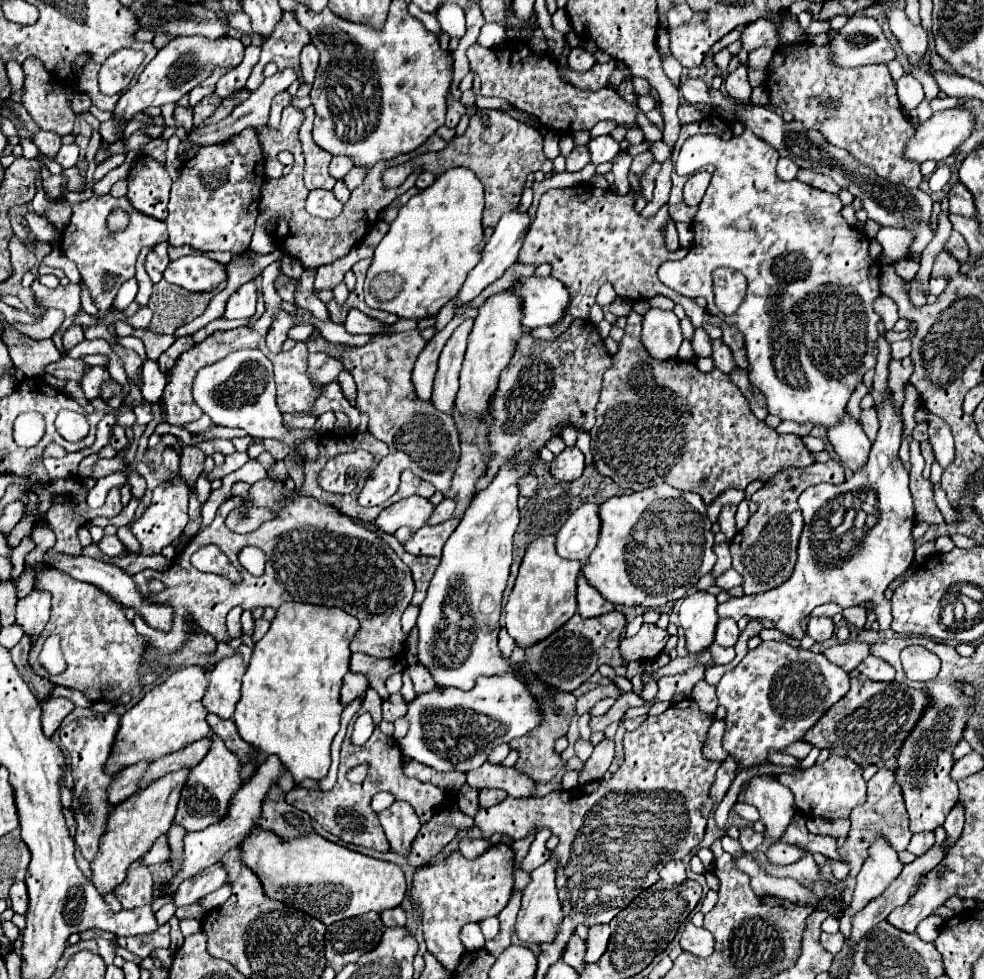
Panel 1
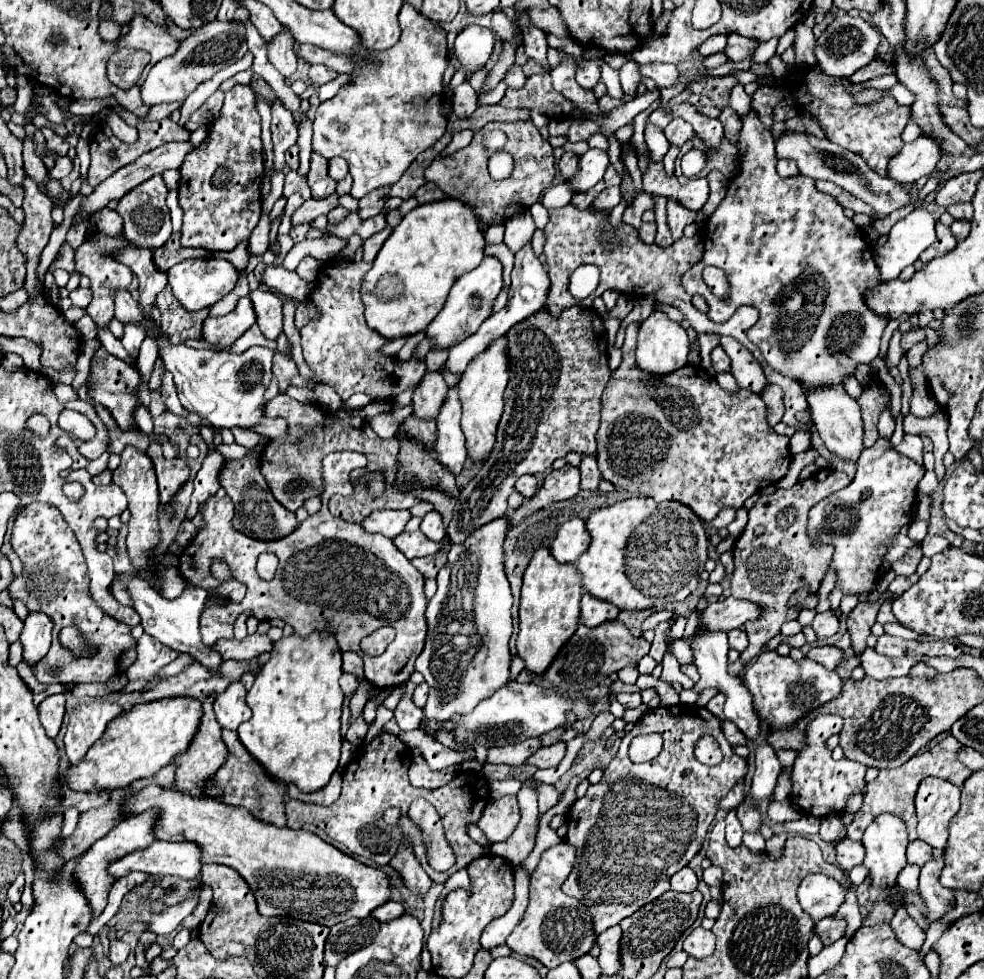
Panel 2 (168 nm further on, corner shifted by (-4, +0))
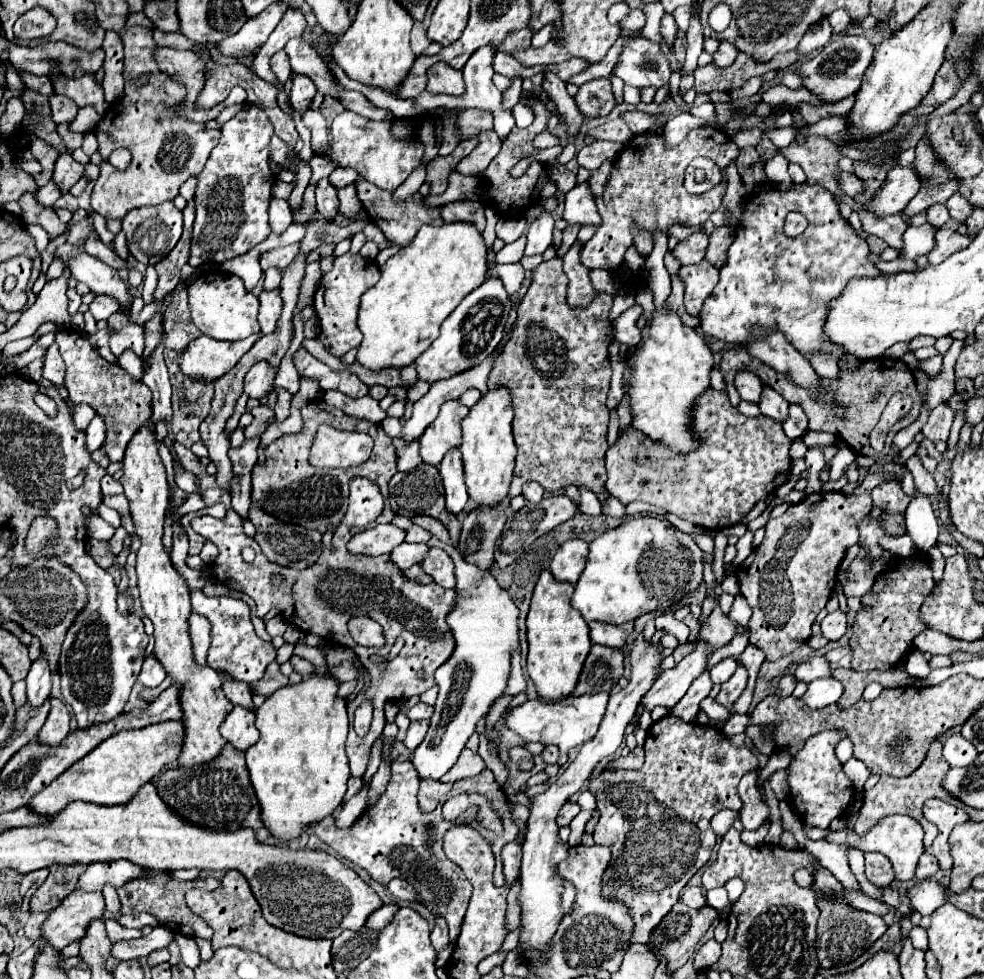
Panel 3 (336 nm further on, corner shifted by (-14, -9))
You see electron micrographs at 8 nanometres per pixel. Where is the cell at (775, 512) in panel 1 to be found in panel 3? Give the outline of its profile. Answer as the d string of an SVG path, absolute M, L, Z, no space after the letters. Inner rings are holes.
M816 492L804 496L802 502L790 506L782 516L768 520L762 544L754 548L754 552L744 560L742 566L736 568L740 592L752 608L752 618L748 622L748 640L752 646L760 648L768 660L778 660L790 654L810 638L810 626L818 612L830 600L838 582L838 566L846 550L858 542L858 524L872 510L870 500L872 498L868 494L846 496L842 492Z

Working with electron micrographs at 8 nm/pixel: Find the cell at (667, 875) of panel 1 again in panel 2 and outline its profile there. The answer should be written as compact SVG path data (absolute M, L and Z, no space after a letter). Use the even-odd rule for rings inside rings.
M682 867L678 873L674 873L670 877L670 885L674 891L682 891L682 893L692 893L698 885L696 873L690 867Z

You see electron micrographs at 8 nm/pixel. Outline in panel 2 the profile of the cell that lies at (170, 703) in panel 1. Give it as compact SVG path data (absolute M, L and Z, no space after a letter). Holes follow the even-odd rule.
M164 697L160 701L134 705L108 725L104 739L94 743L92 751L88 751L76 767L68 769L68 787L72 791L112 791L128 787L136 779L156 775L156 771L172 763L190 747L202 715L202 701L194 697Z

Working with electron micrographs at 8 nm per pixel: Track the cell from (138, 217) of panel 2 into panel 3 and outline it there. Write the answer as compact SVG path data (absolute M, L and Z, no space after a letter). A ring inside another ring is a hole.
M166 202L166 204L160 204L160 206L146 206L146 208L130 210L122 218L122 232L126 234L128 252L138 262L142 262L144 266L154 266L180 240L180 236L182 236L182 212L172 202Z

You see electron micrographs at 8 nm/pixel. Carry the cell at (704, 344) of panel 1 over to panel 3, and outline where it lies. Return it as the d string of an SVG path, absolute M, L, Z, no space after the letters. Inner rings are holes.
M738 372L738 380L734 382L742 400L746 402L760 402L760 394L762 394L762 382L752 374L752 372Z

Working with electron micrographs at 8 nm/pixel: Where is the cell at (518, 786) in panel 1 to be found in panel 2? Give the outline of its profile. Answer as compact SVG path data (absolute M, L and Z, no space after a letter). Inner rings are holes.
M534 783L534 789L538 793L538 805L540 805L540 813L546 813L550 807L554 807L558 803L560 793L554 789L554 785L548 783Z

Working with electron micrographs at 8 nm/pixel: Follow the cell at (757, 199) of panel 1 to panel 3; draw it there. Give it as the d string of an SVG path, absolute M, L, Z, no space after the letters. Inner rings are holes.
M800 184L790 192L768 190L746 200L746 212L728 250L728 262L720 268L720 282L698 314L700 328L724 342L746 344L750 328L768 331L776 324L806 358L820 350L842 356L842 350L826 344L826 302L838 296L850 278L876 274L880 272L868 260L866 240L846 224L826 188ZM788 212L800 212L808 220L808 228L798 238L788 238L782 230Z

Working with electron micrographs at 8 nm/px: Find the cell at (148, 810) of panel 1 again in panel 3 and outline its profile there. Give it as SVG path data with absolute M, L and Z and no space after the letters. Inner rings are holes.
M74 890L62 904L50 912L42 922L42 938L56 950L80 940L90 924L90 920L104 920L104 898L100 892L78 892Z

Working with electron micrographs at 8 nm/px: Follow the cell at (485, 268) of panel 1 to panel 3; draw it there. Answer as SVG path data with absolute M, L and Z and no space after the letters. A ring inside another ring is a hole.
M492 276L490 280L486 280L482 286L478 286L474 292L470 292L458 304L458 308L450 314L450 318L444 320L444 324L440 328L440 336L414 362L418 380L434 384L438 380L462 374L462 372L478 366L480 362L484 362L490 356L490 352L498 346L498 342L502 340L508 312L510 312L508 292L504 290L502 280Z

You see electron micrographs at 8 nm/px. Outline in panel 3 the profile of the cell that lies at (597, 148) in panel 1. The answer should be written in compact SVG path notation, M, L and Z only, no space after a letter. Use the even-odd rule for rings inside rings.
M586 182L580 184L580 186L574 186L566 194L564 204L566 204L566 208L564 208L562 218L568 222L568 226L576 226L576 224L580 224L580 226L600 226L602 224L602 218L596 210L592 192L590 192Z

